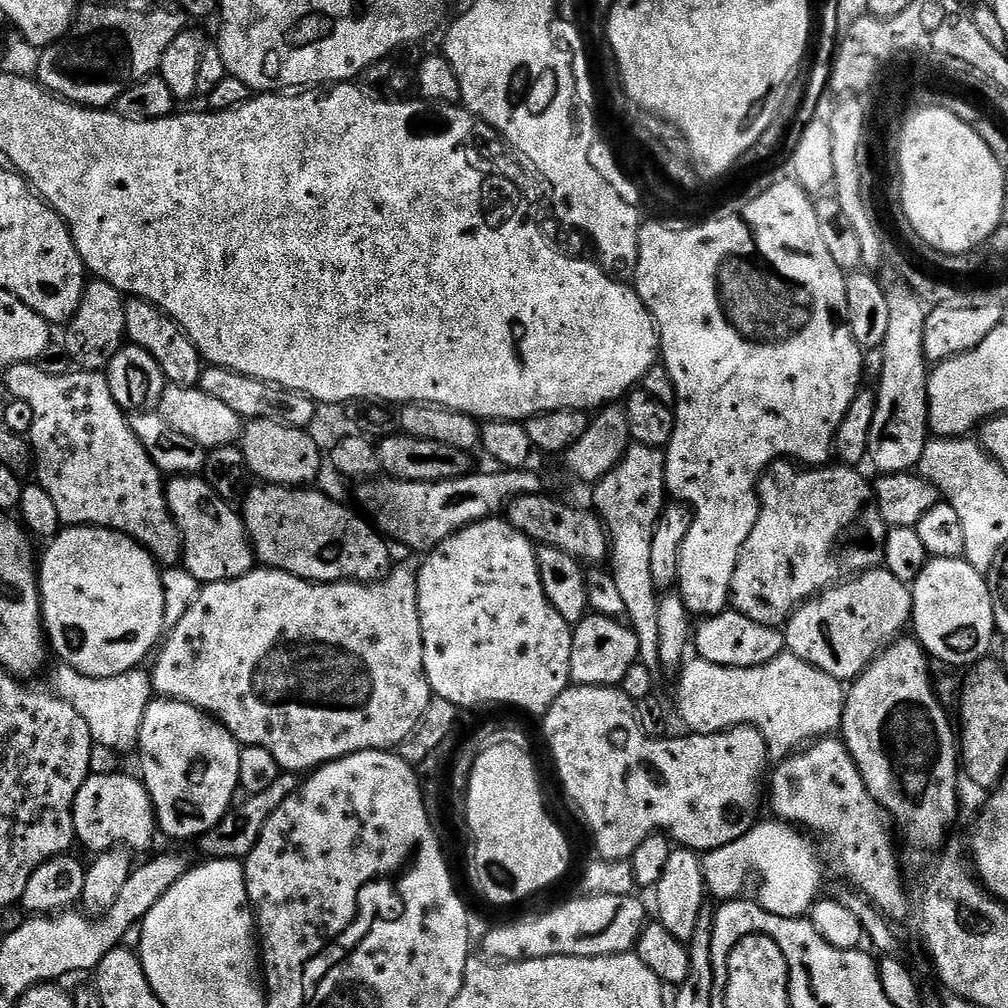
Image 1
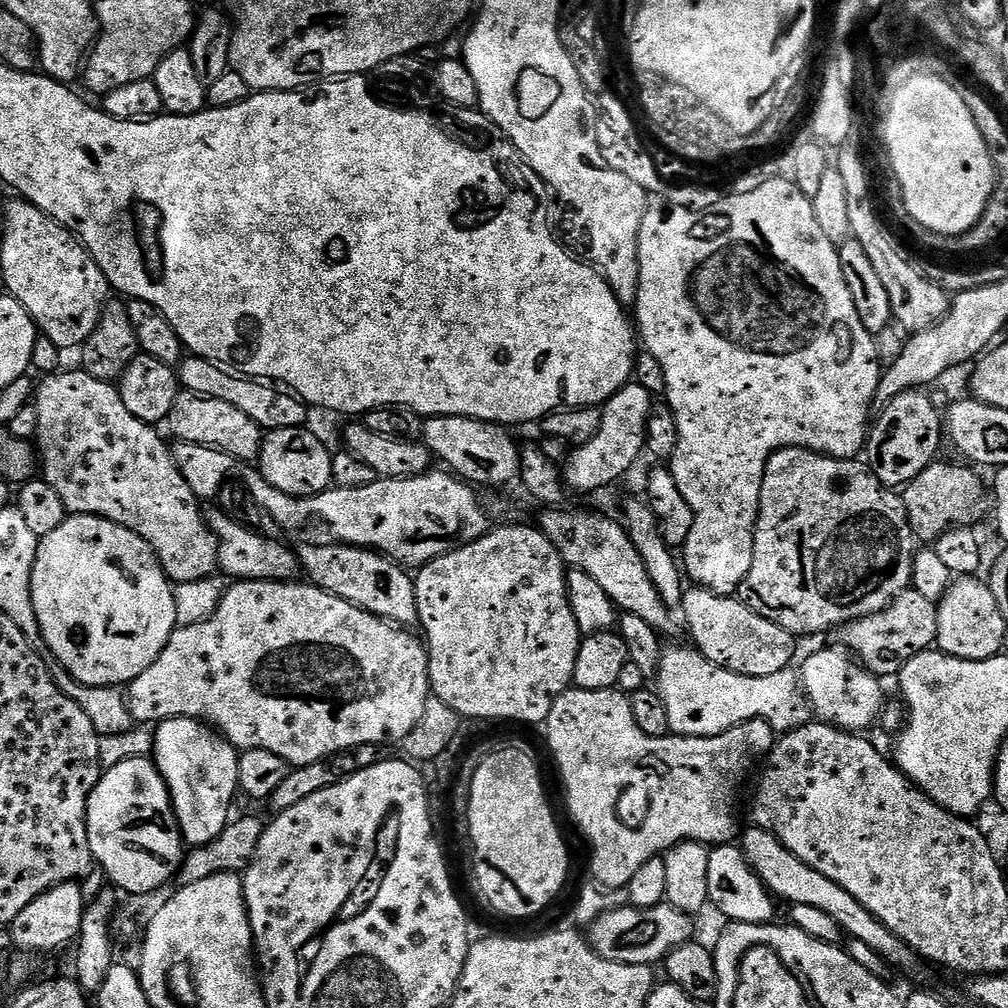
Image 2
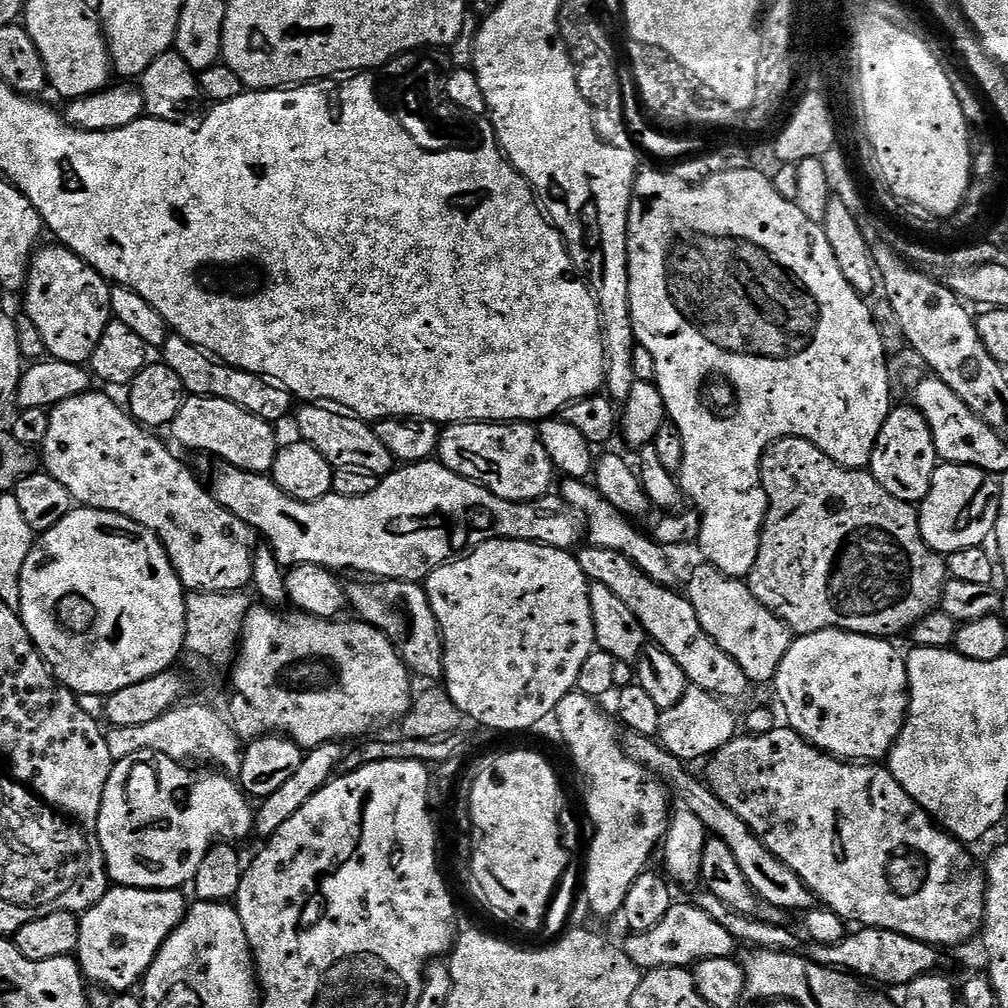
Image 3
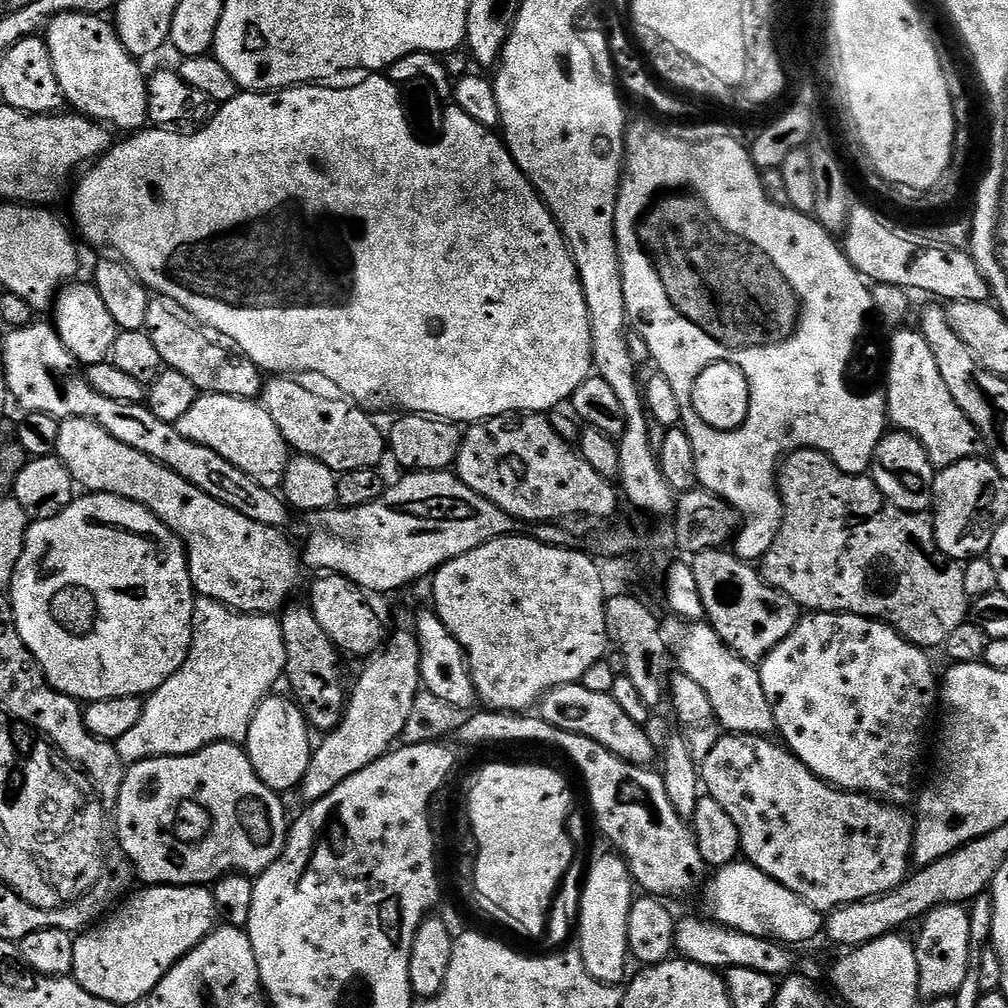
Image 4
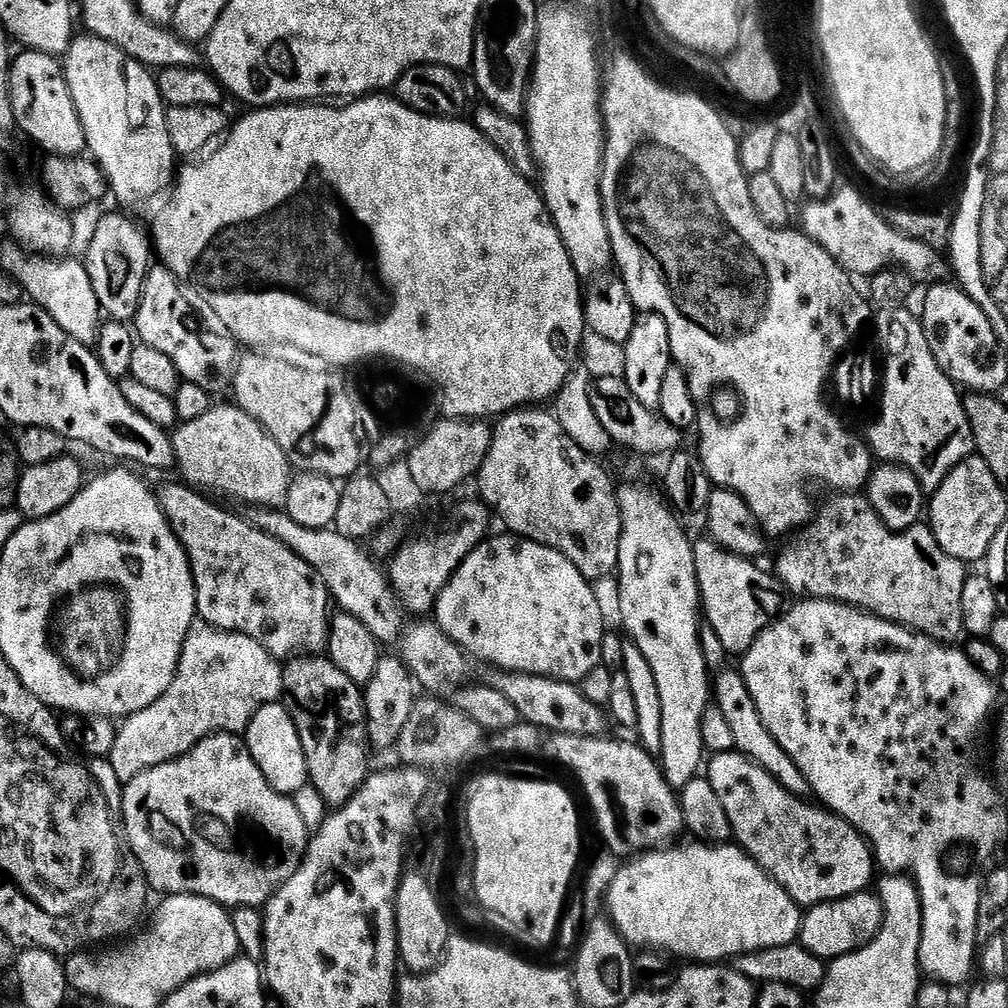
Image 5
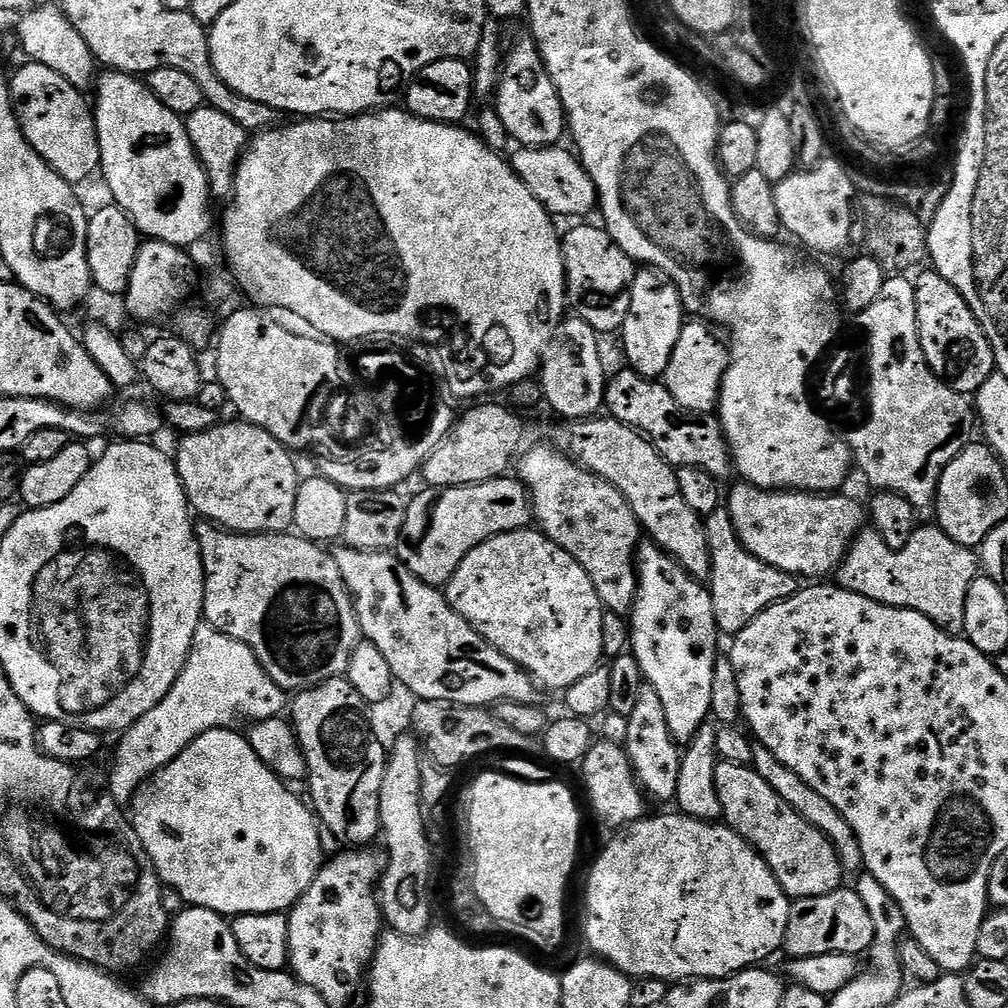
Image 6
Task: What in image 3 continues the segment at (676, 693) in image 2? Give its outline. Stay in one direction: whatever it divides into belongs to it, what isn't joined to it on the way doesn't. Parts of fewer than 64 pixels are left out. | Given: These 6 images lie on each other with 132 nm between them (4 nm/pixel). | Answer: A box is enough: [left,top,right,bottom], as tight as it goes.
[659,687,737,762]

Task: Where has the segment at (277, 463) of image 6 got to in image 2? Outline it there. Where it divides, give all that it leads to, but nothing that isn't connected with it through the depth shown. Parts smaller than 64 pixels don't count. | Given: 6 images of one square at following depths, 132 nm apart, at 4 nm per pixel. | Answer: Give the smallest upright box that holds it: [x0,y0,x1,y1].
[166,391,262,462]

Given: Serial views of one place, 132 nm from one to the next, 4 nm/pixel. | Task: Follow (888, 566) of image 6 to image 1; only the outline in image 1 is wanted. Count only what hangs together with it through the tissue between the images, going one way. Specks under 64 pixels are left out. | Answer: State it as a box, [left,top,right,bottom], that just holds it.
[730,458,889,628]

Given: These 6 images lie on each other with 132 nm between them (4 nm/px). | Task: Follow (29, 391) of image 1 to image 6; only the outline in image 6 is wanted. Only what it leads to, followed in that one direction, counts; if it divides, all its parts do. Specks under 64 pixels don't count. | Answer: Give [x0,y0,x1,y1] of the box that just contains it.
[196,523,362,694]

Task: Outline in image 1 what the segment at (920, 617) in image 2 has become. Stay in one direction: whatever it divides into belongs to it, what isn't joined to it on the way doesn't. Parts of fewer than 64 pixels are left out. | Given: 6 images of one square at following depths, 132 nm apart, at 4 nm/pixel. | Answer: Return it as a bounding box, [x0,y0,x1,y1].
[783,567,912,682]

